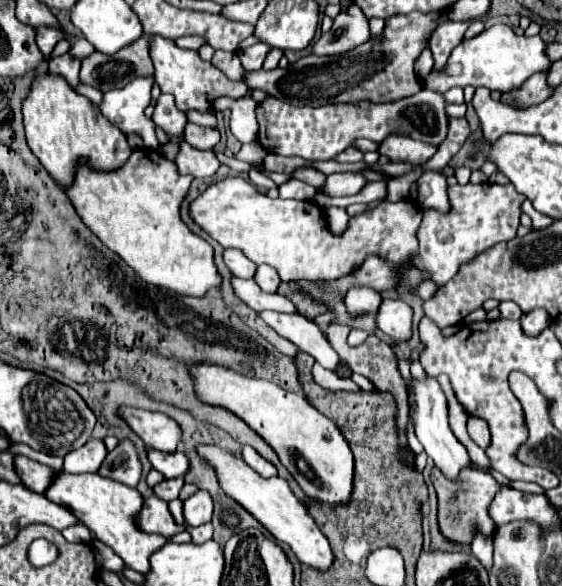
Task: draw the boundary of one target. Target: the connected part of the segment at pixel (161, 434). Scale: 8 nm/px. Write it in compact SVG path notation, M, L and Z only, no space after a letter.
M130 407L120 409L120 415L128 421L128 425L142 437L148 447L160 449L164 453L174 453L182 447L182 429L172 417Z

